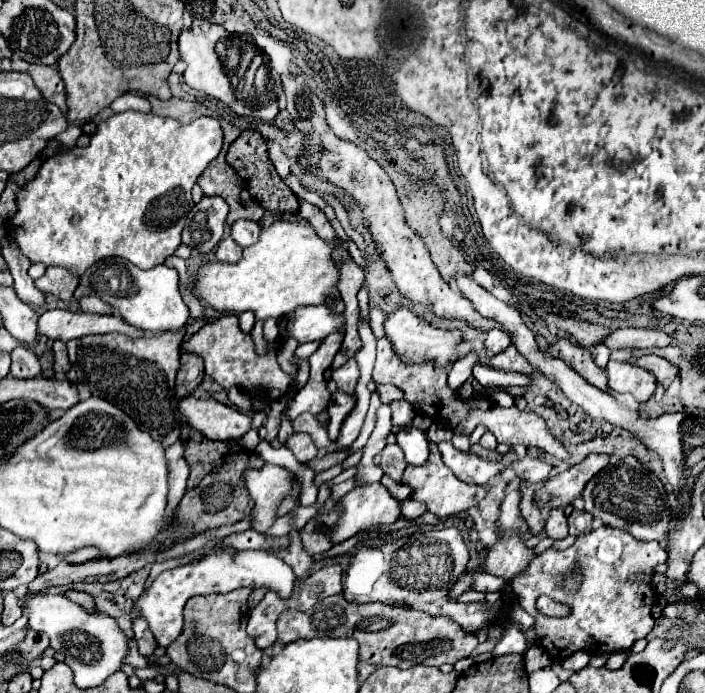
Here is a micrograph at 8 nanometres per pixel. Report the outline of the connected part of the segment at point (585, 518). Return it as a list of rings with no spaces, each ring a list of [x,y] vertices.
[[[574,510],[570,516],[568,516],[568,524],[570,524],[570,534],[572,536],[580,536],[580,534],[586,534],[588,530],[592,530],[592,516],[588,512],[580,512],[580,510]]]

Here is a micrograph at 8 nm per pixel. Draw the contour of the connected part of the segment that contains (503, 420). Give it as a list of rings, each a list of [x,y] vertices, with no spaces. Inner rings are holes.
[[[388,338],[378,340],[374,382],[376,384],[394,384],[394,386],[398,386],[404,392],[406,402],[410,402],[418,412],[426,414],[428,418],[432,418],[436,422],[440,422],[440,416],[442,416],[442,420],[448,422],[448,426],[452,428],[454,434],[470,436],[474,432],[474,428],[478,424],[482,424],[502,444],[508,444],[508,446],[516,446],[516,444],[534,446],[534,448],[540,448],[540,450],[544,450],[544,452],[548,452],[548,454],[552,454],[552,456],[556,456],[556,458],[560,458],[564,462],[570,462],[570,454],[552,436],[552,432],[548,430],[544,418],[540,418],[534,412],[522,412],[516,406],[500,408],[490,398],[484,398],[484,396],[472,396],[468,400],[456,398],[456,394],[452,394],[452,390],[448,388],[448,384],[444,380],[444,370],[432,366],[432,362],[420,362],[420,364],[400,362],[400,358],[396,358],[396,352],[392,350],[392,342],[388,342]]]

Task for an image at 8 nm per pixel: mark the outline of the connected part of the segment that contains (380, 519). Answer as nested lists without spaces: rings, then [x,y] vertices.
[[[380,482],[354,488],[344,498],[340,498],[340,502],[344,504],[344,512],[338,524],[330,530],[330,538],[334,544],[356,536],[368,526],[394,524],[400,516],[398,500],[394,500]]]

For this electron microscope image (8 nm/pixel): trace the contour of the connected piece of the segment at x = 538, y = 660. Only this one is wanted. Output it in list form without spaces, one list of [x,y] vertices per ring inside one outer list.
[[[534,642],[526,654],[524,654],[524,666],[526,666],[526,672],[536,672],[536,670],[542,670],[542,668],[548,668],[552,664],[550,656],[546,654],[546,650]]]

